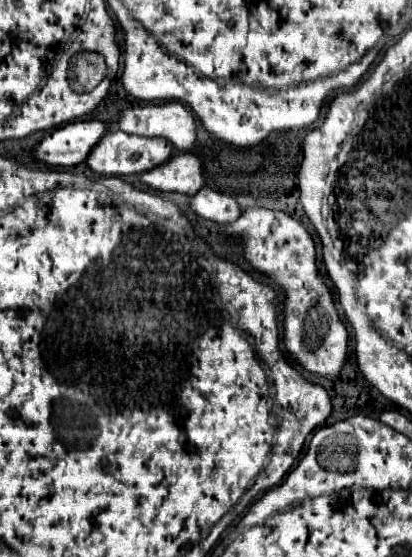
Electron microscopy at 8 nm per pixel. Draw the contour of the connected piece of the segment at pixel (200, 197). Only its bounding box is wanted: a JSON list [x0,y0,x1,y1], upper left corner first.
[191,187,241,223]

